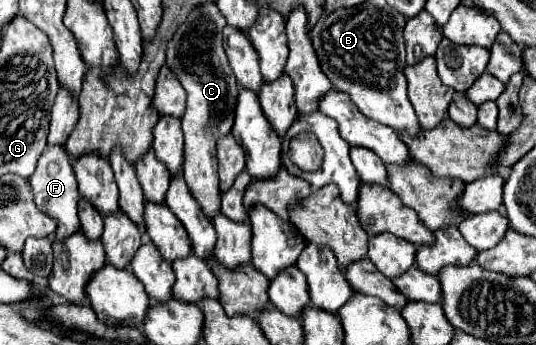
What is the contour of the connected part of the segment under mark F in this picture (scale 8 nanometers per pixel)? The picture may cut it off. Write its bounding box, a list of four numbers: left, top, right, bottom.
[30,144,80,240]

